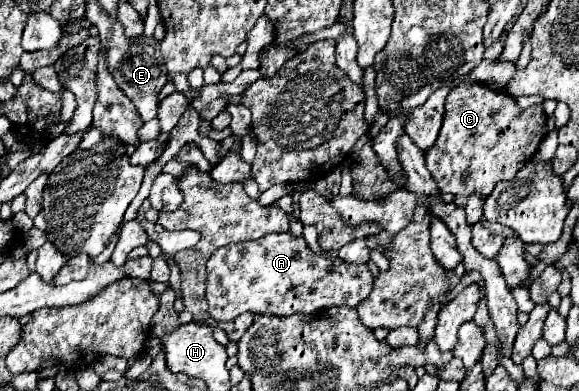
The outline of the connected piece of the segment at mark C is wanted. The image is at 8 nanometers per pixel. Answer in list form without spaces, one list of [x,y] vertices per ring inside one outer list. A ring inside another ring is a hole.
[[[462,82],[452,88],[446,96],[444,104],[444,122],[440,128],[440,136],[436,144],[426,150],[426,162],[430,162],[430,174],[436,180],[440,192],[450,192],[456,196],[456,204],[464,206],[468,194],[478,192],[480,196],[488,196],[494,186],[502,180],[510,180],[536,152],[540,140],[546,136],[546,116],[542,106],[530,106],[522,110],[514,98],[502,90],[494,90],[482,82]]]

